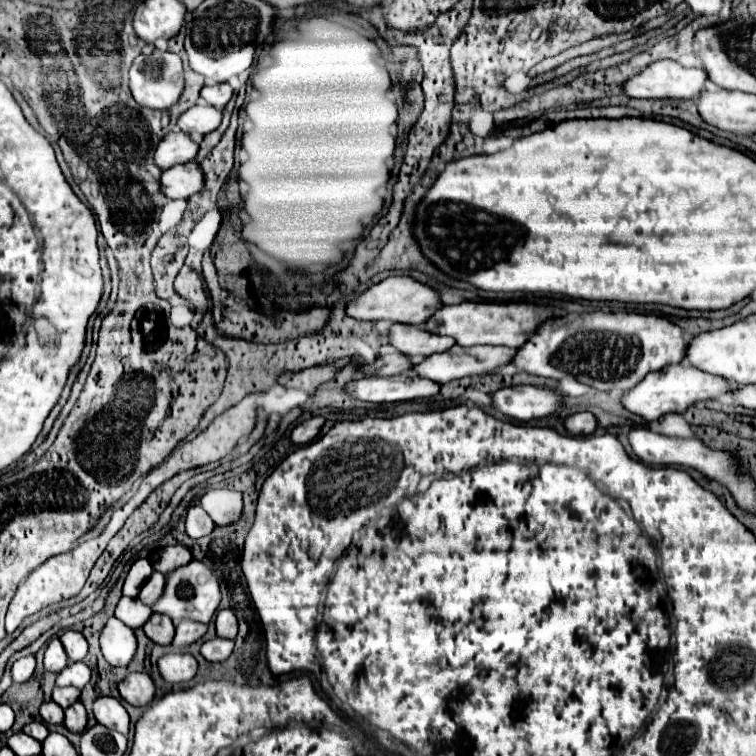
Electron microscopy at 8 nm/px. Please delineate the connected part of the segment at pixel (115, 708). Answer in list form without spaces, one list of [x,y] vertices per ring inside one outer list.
[[[100,697],[94,701],[94,717],[98,719],[98,723],[102,723],[108,729],[114,729],[122,735],[128,735],[128,725],[130,725],[130,717],[126,713],[126,709],[122,707],[122,703],[114,697]]]

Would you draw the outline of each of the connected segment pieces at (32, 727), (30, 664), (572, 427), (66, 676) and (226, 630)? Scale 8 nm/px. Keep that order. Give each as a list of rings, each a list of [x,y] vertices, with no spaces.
[[[32,721],[32,723],[28,723],[28,725],[24,725],[24,729],[22,729],[26,735],[30,735],[30,737],[34,737],[34,739],[38,739],[38,741],[44,741],[46,737],[48,737],[48,727],[44,725],[44,723],[38,723],[38,721]]]
[[[28,655],[28,657],[22,657],[18,659],[14,665],[12,665],[12,677],[14,677],[14,683],[24,683],[32,677],[36,669],[36,659],[34,655]]]
[[[576,413],[566,419],[566,429],[572,435],[592,435],[598,429],[598,421],[592,413]]]
[[[70,663],[70,665],[66,665],[66,669],[56,677],[56,685],[60,685],[60,687],[72,685],[72,687],[82,689],[88,681],[90,681],[90,667],[88,667],[86,663]]]
[[[218,611],[216,615],[216,633],[224,639],[234,639],[238,633],[238,621],[232,611]]]

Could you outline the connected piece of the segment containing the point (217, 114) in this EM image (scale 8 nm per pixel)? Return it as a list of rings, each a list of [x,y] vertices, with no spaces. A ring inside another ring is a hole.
[[[198,103],[190,107],[178,119],[178,127],[190,135],[206,135],[218,129],[222,123],[222,109],[216,109],[208,103]]]

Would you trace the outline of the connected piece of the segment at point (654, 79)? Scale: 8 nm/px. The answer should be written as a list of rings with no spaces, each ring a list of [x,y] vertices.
[[[656,61],[624,83],[624,93],[636,99],[696,99],[706,89],[704,69],[682,67],[676,61]]]

